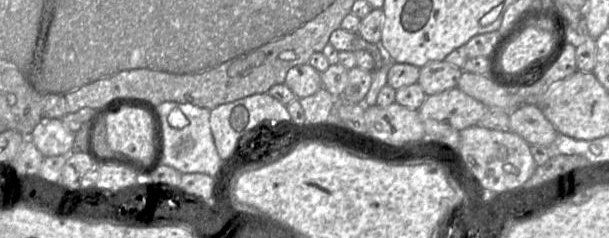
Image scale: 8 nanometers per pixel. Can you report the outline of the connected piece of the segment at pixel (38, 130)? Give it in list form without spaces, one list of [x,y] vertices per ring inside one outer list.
[[[42,119],[29,136],[44,157],[68,156],[74,139],[75,133],[59,119]]]

